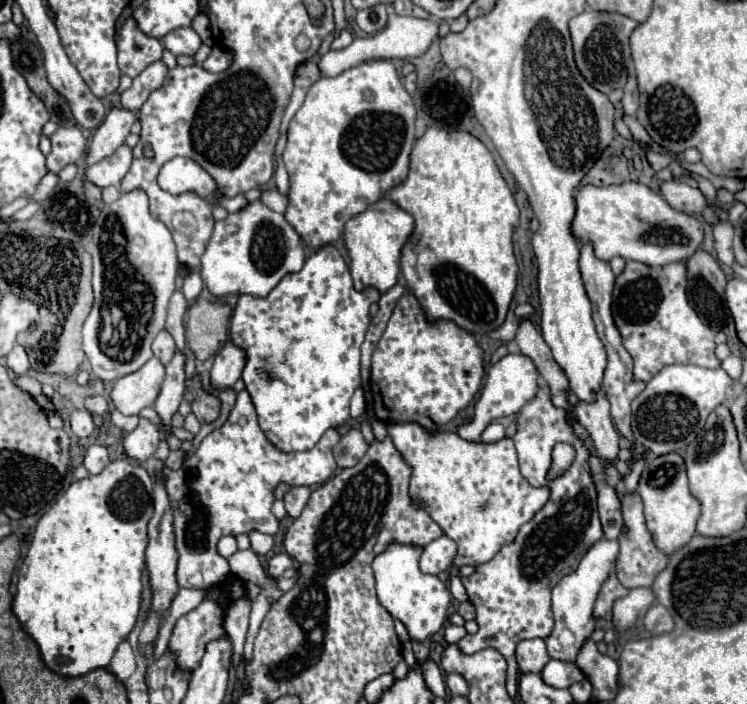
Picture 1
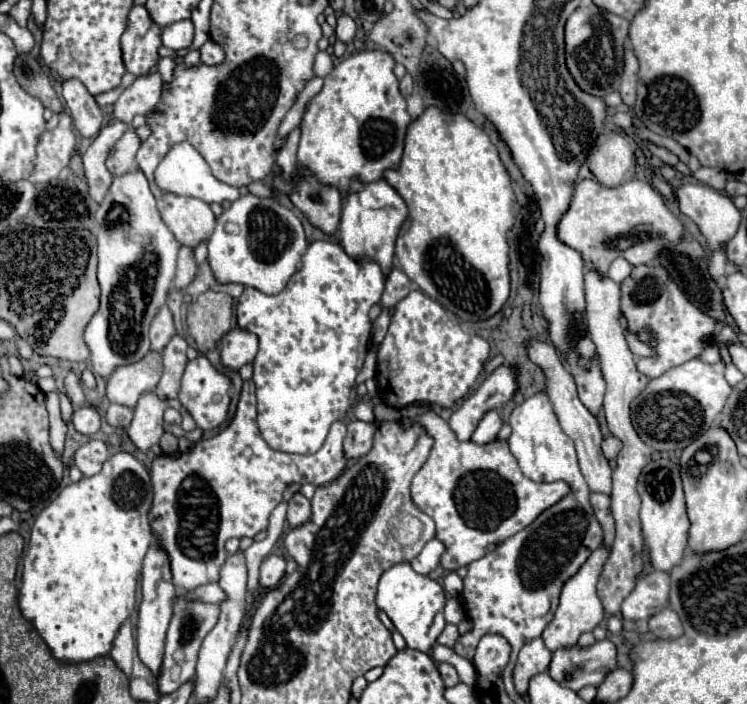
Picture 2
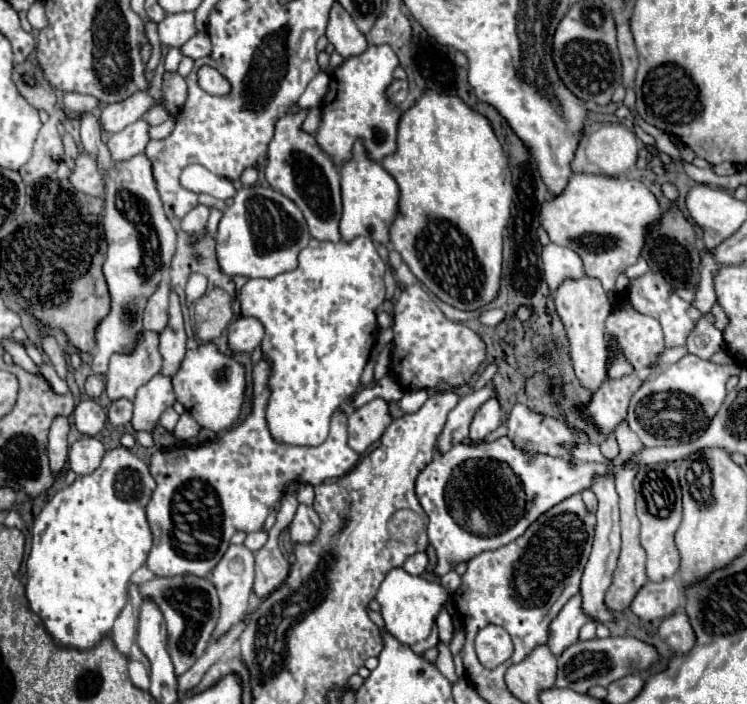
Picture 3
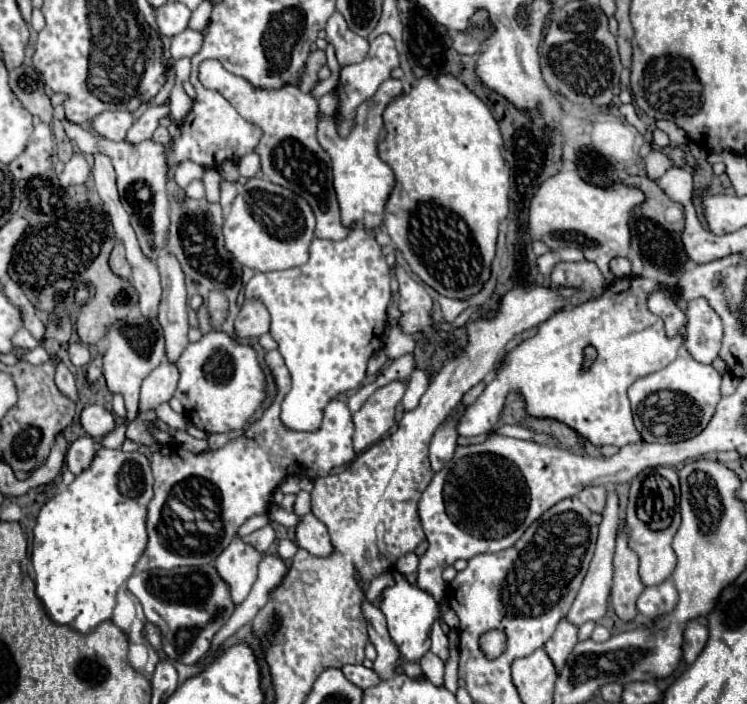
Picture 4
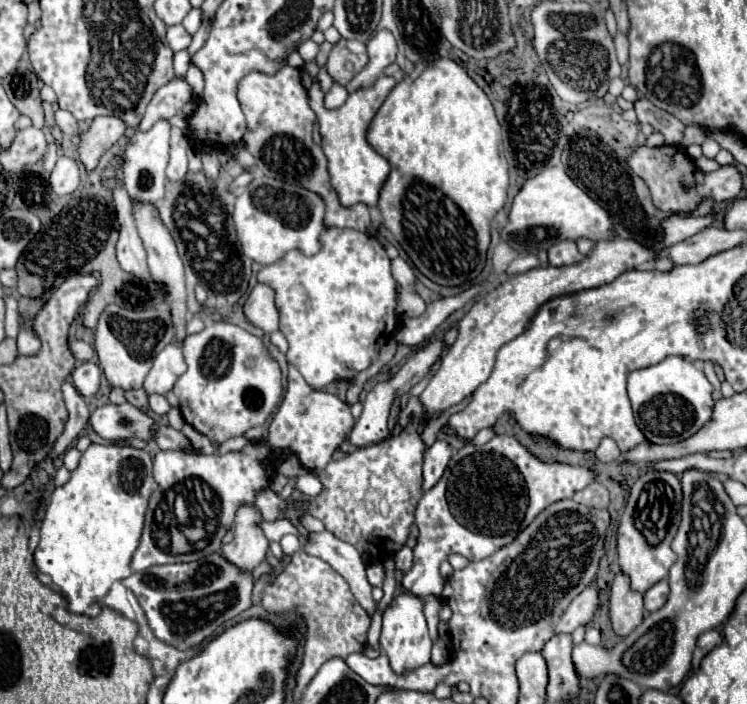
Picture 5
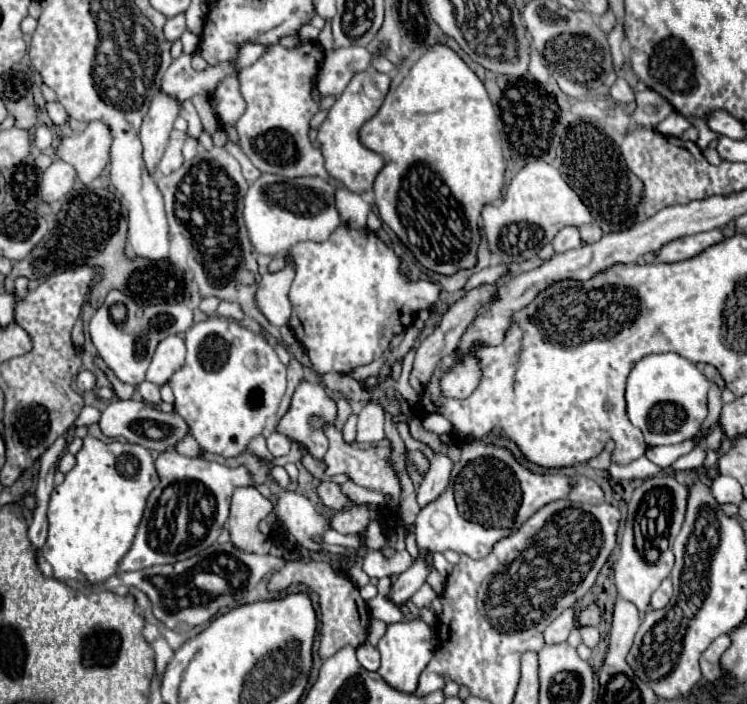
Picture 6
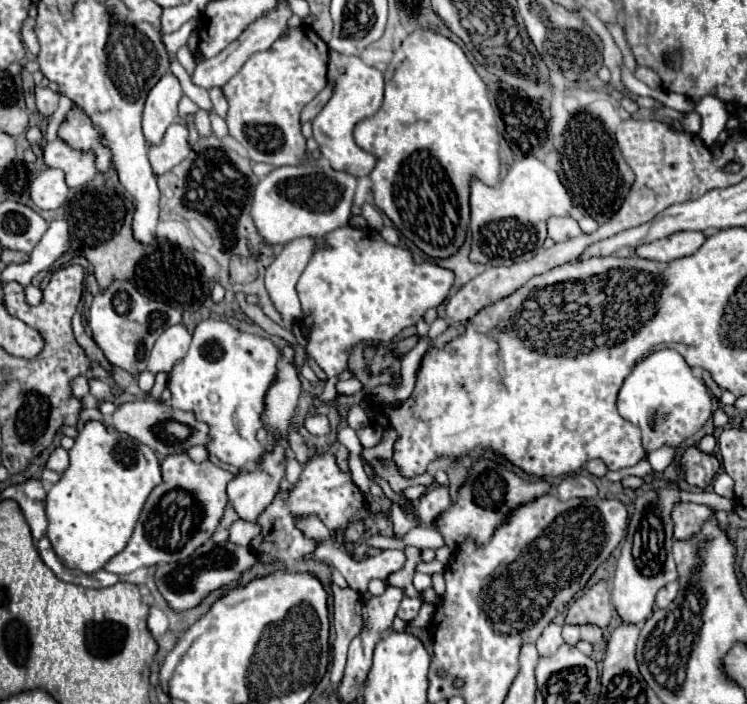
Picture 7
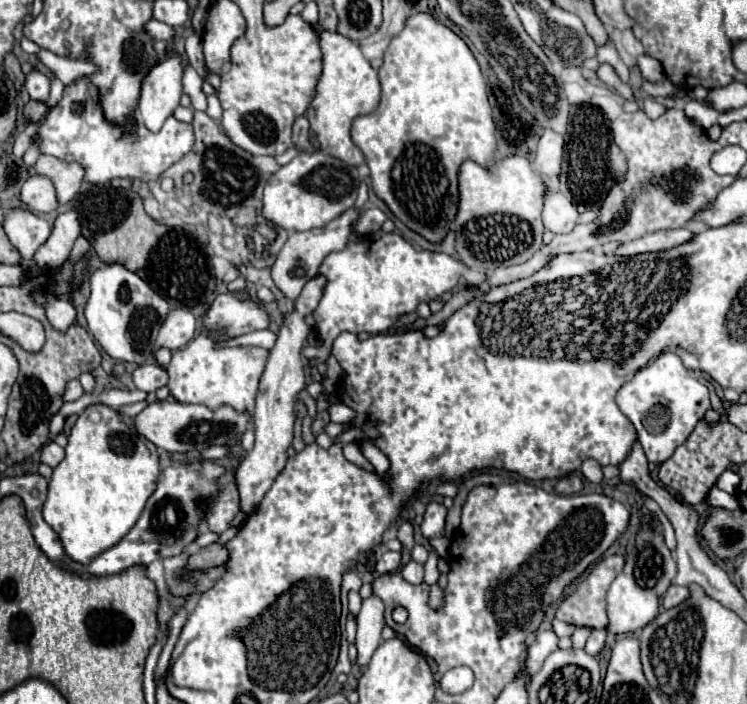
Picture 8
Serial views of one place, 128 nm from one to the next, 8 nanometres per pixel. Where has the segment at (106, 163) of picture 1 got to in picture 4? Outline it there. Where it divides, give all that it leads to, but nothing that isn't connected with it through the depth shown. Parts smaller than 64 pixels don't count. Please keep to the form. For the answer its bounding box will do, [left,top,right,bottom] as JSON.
[124,104,170,144]

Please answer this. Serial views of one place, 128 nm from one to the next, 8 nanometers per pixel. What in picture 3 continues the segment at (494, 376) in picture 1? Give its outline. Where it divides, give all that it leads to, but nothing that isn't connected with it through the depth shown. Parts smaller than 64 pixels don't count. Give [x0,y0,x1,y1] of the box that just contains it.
[438,382,496,452]

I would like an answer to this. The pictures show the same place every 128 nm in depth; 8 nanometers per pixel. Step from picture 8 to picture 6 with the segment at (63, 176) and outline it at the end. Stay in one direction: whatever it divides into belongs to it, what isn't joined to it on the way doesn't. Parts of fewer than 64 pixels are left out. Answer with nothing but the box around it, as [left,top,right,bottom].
[56,122,112,184]

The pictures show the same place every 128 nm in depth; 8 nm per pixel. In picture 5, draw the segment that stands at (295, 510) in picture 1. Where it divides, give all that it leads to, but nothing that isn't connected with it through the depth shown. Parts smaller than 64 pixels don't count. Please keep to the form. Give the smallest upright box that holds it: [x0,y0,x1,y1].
[304,530,378,616]

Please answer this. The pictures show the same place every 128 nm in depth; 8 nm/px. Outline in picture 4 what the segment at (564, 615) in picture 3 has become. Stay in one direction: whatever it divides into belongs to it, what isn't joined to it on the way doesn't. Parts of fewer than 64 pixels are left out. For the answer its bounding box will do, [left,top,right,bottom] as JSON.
[544,618,578,670]

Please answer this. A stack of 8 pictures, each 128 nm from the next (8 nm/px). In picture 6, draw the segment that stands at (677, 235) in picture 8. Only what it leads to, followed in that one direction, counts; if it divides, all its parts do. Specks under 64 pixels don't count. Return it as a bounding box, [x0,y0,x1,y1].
[656,228,726,262]

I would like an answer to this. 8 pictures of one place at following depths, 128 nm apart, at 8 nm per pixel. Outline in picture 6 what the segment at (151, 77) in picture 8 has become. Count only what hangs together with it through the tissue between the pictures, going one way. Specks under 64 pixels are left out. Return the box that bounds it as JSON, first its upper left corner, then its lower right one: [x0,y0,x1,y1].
[140,92,180,176]

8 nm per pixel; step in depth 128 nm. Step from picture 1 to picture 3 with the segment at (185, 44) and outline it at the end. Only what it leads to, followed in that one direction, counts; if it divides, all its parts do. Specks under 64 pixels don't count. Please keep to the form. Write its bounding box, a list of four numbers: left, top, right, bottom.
[158,12,196,46]

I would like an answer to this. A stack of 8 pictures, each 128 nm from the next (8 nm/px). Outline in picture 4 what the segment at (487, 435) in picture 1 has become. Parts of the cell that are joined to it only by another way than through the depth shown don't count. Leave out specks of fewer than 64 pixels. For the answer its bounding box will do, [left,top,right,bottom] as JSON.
[458,278,682,448]

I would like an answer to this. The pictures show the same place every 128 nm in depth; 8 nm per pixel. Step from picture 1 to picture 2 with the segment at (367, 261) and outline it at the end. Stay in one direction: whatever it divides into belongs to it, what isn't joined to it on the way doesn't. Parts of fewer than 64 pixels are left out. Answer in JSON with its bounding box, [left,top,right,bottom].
[340,180,408,276]

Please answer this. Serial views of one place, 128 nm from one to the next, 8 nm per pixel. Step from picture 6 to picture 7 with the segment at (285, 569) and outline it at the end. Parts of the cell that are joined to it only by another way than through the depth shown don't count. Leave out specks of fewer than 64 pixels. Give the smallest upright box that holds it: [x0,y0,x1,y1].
[330,584,364,684]

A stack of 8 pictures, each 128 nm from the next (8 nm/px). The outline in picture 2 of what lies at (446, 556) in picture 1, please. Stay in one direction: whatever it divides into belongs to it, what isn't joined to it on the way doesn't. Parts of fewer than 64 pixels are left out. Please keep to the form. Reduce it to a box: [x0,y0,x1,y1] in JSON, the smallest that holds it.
[410,538,446,574]

